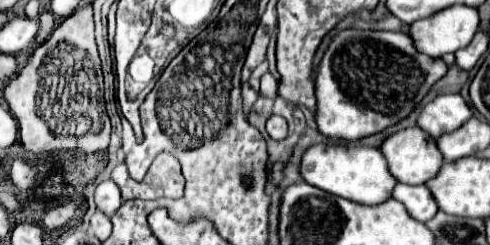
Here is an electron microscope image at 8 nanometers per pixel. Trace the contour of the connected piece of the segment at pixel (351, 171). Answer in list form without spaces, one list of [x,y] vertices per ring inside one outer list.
[[[313,144],[301,156],[299,174],[307,184],[313,184],[333,196],[347,198],[361,204],[381,204],[391,198],[391,188],[397,184],[395,178],[387,172],[387,162],[377,148],[355,146],[341,148],[335,144]]]

